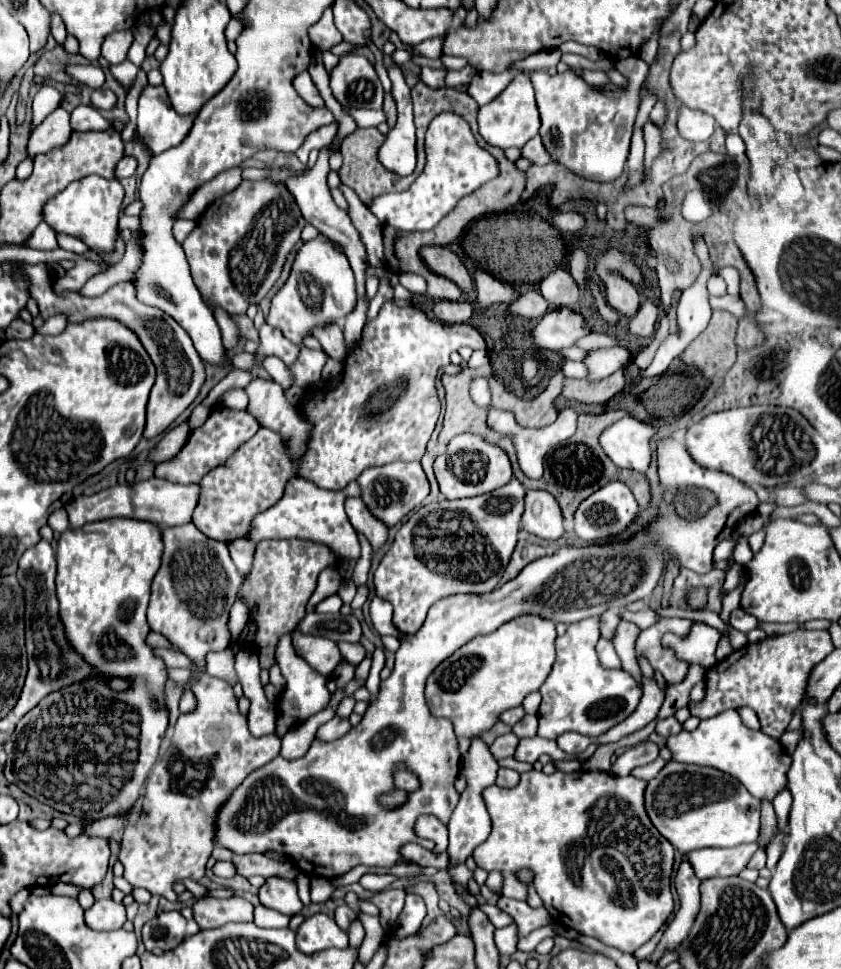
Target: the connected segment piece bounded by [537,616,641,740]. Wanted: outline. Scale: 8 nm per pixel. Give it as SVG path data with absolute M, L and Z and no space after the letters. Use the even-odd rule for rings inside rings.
M599 616L579 620L579 624L571 624L567 628L565 636L559 636L555 640L557 658L555 658L555 664L553 664L547 680L541 686L543 702L539 708L539 730L537 730L537 734L541 738L555 740L557 736L561 736L563 732L569 732L569 730L589 736L589 738L595 738L595 736L605 734L615 724L623 722L635 710L635 706L641 698L641 690L637 688L635 680L625 670L607 670L607 668L601 668L601 664L597 662L595 644L599 640L599 624L601 624Z

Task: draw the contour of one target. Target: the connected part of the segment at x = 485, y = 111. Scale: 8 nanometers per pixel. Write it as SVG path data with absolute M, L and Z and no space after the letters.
M523 72L517 74L493 102L479 108L477 122L483 140L497 148L509 148L509 146L521 148L529 138L533 138L539 132L539 112L535 106L535 90L531 86L529 76Z

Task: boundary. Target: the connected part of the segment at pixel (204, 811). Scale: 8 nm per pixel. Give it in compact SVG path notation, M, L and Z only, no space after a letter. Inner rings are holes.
M157 648L161 658L169 668L189 668L191 670L191 690L197 698L197 706L191 712L185 712L179 716L173 734L169 736L167 744L163 744L161 756L157 760L157 766L151 770L151 776L147 780L145 798L141 804L141 810L135 818L129 820L123 842L121 842L121 854L119 862L125 868L125 880L133 884L135 888L145 888L151 894L159 894L171 902L178 902L178 896L171 892L173 884L185 878L191 878L199 882L205 874L205 864L213 850L213 820L217 814L217 808L227 800L231 790L243 782L243 778L261 768L263 764L271 762L281 752L281 740L276 735L251 736L247 728L247 716L239 712L237 696L233 692L233 686L223 678L211 678L205 670L197 670L191 660L183 654L175 654L171 650ZM173 764L179 764L179 772L171 772Z

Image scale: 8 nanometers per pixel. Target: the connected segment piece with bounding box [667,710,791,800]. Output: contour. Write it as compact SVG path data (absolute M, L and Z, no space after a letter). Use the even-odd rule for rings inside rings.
M727 710L719 716L701 720L693 732L683 730L675 736L669 736L667 748L673 752L673 760L677 762L713 766L735 776L759 800L773 800L787 786L791 756L783 750L779 740L765 736L761 730L755 732L747 728L735 710Z

